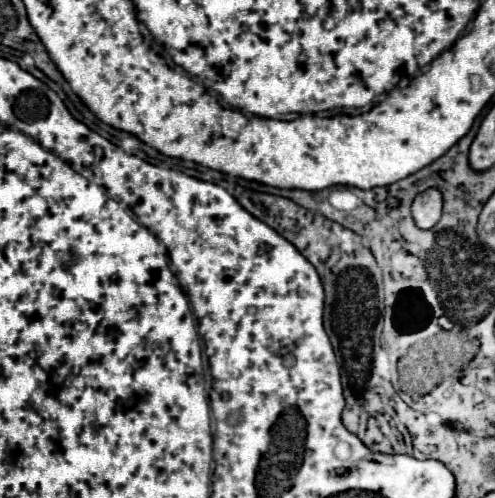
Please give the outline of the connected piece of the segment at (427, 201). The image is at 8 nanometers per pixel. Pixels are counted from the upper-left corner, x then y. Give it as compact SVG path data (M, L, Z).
M436 188L420 192L412 202L412 216L420 228L432 228L442 216L442 194Z

